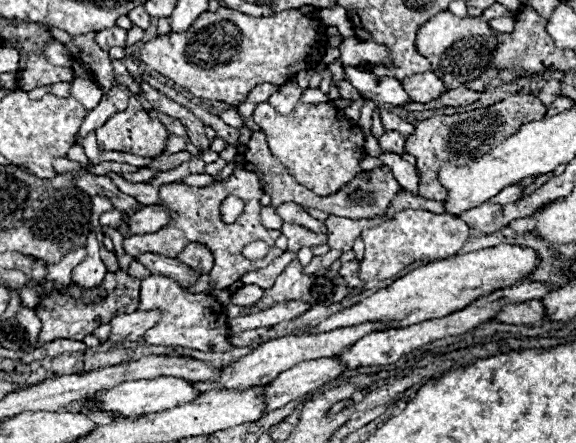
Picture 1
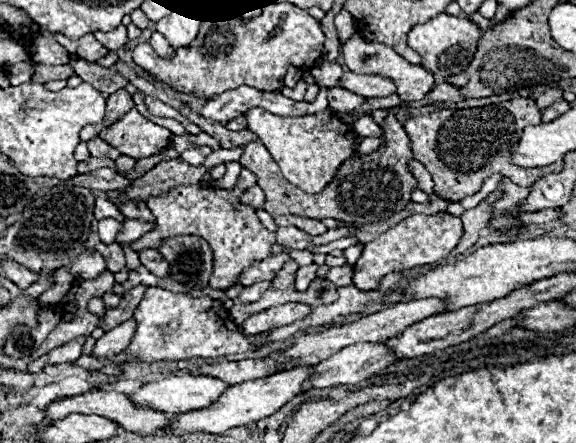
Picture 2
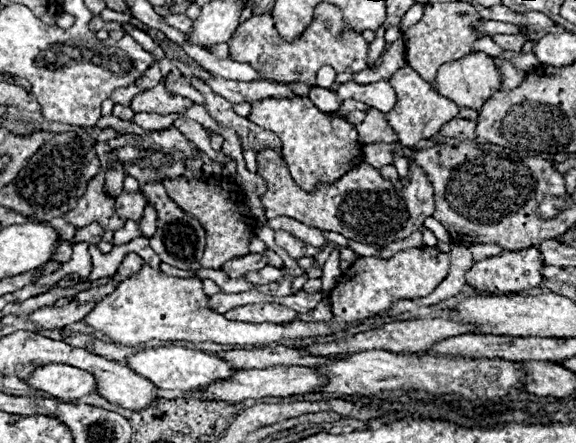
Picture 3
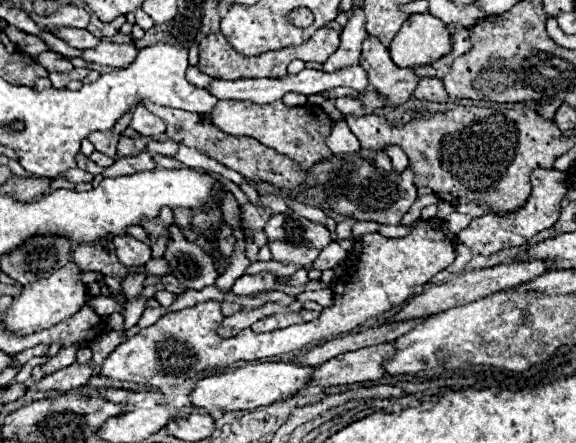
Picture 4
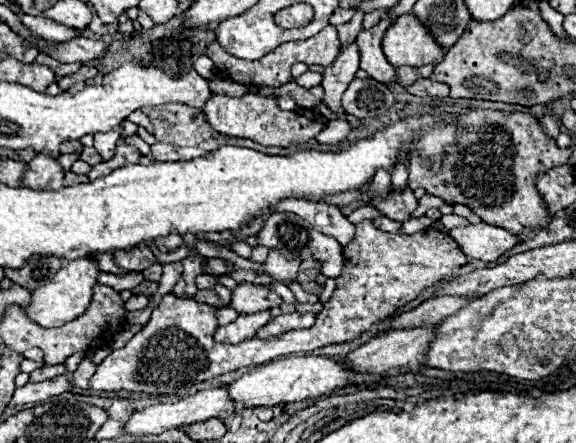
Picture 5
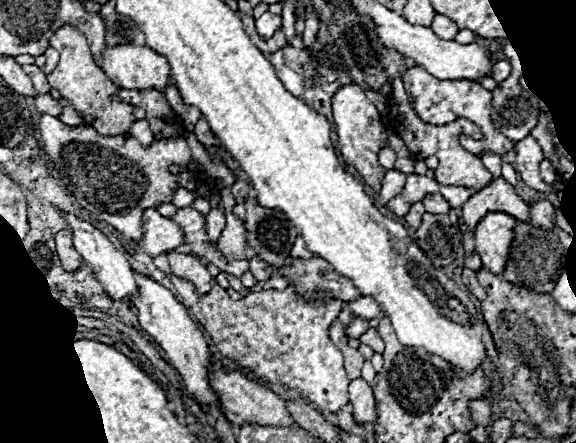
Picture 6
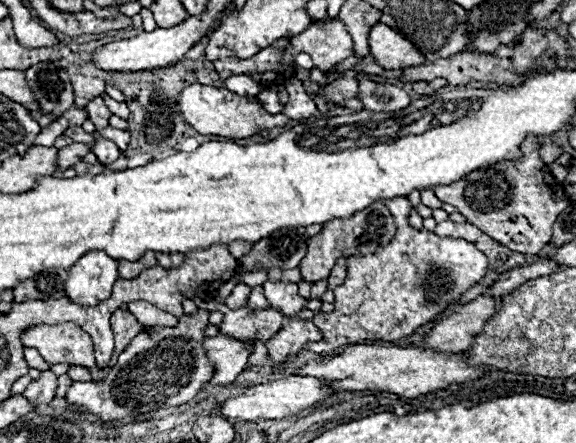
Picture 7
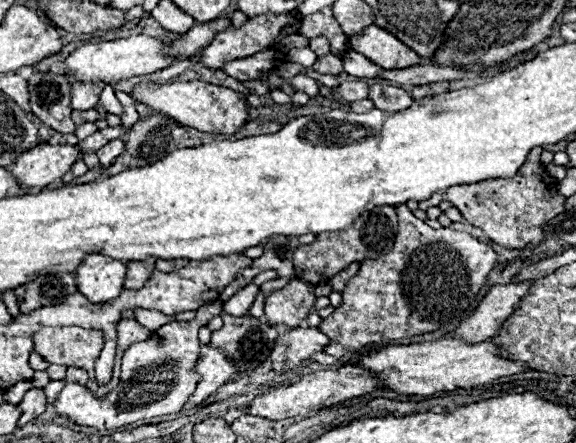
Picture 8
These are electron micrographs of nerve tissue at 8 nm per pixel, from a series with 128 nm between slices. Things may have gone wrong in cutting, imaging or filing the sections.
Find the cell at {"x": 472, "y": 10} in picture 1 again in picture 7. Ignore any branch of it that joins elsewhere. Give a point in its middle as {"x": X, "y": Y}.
{"x": 438, "y": 27}

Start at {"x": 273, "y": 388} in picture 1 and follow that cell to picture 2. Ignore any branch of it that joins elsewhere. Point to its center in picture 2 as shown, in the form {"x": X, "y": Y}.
{"x": 356, "y": 364}

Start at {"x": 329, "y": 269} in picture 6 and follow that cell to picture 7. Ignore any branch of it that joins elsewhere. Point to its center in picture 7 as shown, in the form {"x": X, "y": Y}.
{"x": 364, "y": 233}

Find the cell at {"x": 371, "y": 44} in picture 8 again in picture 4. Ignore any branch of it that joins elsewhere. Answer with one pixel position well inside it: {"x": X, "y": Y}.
{"x": 425, "y": 39}

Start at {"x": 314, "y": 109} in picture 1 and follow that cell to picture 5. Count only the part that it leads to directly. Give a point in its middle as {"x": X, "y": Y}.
{"x": 258, "y": 118}

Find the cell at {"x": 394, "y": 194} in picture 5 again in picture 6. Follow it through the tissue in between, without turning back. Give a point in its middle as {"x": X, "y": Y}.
{"x": 357, "y": 326}

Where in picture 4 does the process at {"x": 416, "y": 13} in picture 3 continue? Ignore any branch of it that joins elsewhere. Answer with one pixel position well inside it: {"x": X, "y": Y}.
{"x": 353, "y": 37}

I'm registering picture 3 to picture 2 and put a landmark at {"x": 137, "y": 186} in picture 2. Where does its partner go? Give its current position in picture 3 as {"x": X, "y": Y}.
{"x": 149, "y": 153}

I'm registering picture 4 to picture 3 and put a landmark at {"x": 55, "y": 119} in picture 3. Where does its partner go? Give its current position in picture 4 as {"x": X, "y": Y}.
{"x": 38, "y": 175}

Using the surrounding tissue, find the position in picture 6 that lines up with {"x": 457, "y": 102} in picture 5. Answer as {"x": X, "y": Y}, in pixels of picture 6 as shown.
{"x": 472, "y": 316}

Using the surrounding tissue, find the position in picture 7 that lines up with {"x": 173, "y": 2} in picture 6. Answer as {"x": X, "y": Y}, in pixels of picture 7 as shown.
{"x": 40, "y": 221}

